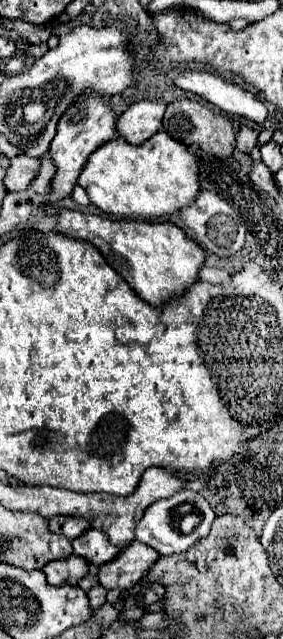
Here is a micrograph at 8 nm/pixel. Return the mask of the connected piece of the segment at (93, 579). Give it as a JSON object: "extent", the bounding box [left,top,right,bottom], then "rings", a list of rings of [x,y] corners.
{"extent":[77,564,99,592],"rings":[[[89,564],[89,572],[87,572],[77,584],[79,584],[79,588],[83,588],[85,592],[91,590],[93,586],[97,586],[97,584],[99,584],[99,580],[97,580],[97,568],[95,568],[95,566],[91,568],[91,564]]]}

